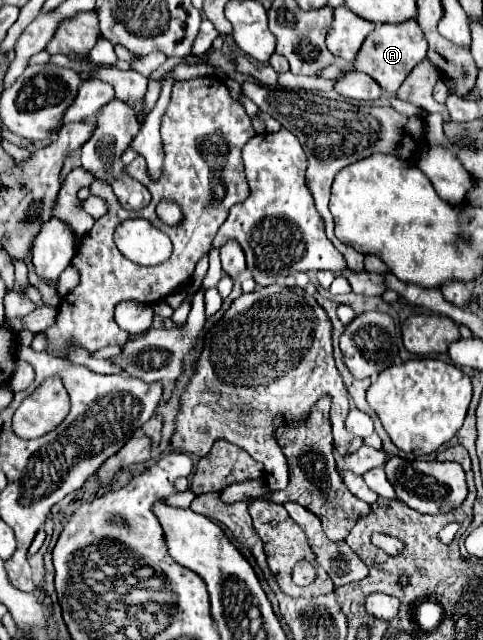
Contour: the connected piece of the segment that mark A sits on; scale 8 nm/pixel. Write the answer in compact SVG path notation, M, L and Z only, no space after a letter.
M407 19L403 23L391 25L391 23L381 23L375 27L375 31L365 39L361 45L361 51L357 53L355 59L355 69L371 75L383 91L397 91L399 85L405 81L409 71L427 55L427 41L425 35L417 23L417 19Z

